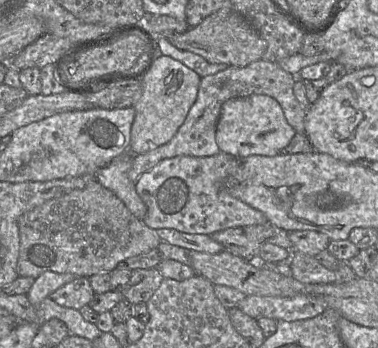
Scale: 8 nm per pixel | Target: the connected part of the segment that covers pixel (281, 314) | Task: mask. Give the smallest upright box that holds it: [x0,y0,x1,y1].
[238,295,326,321]

